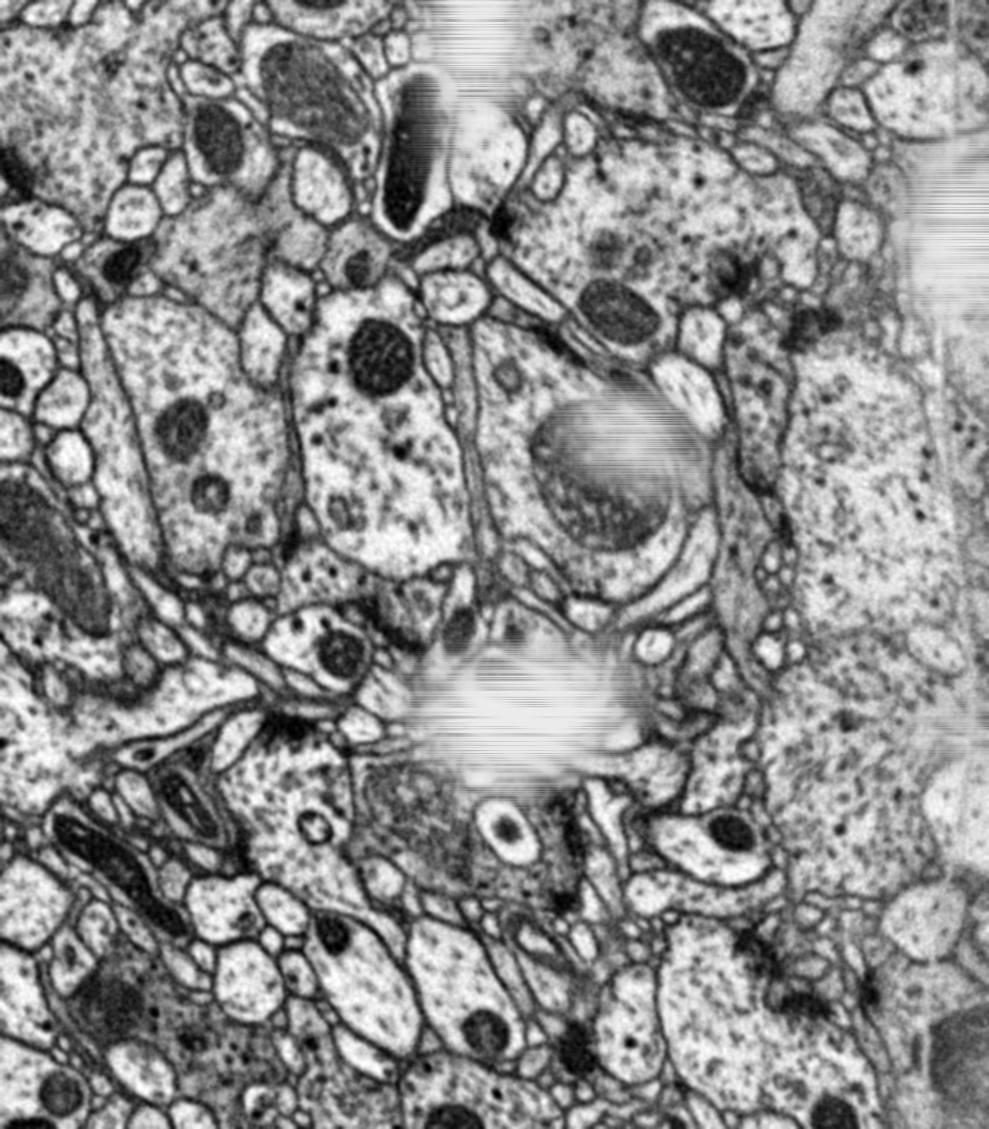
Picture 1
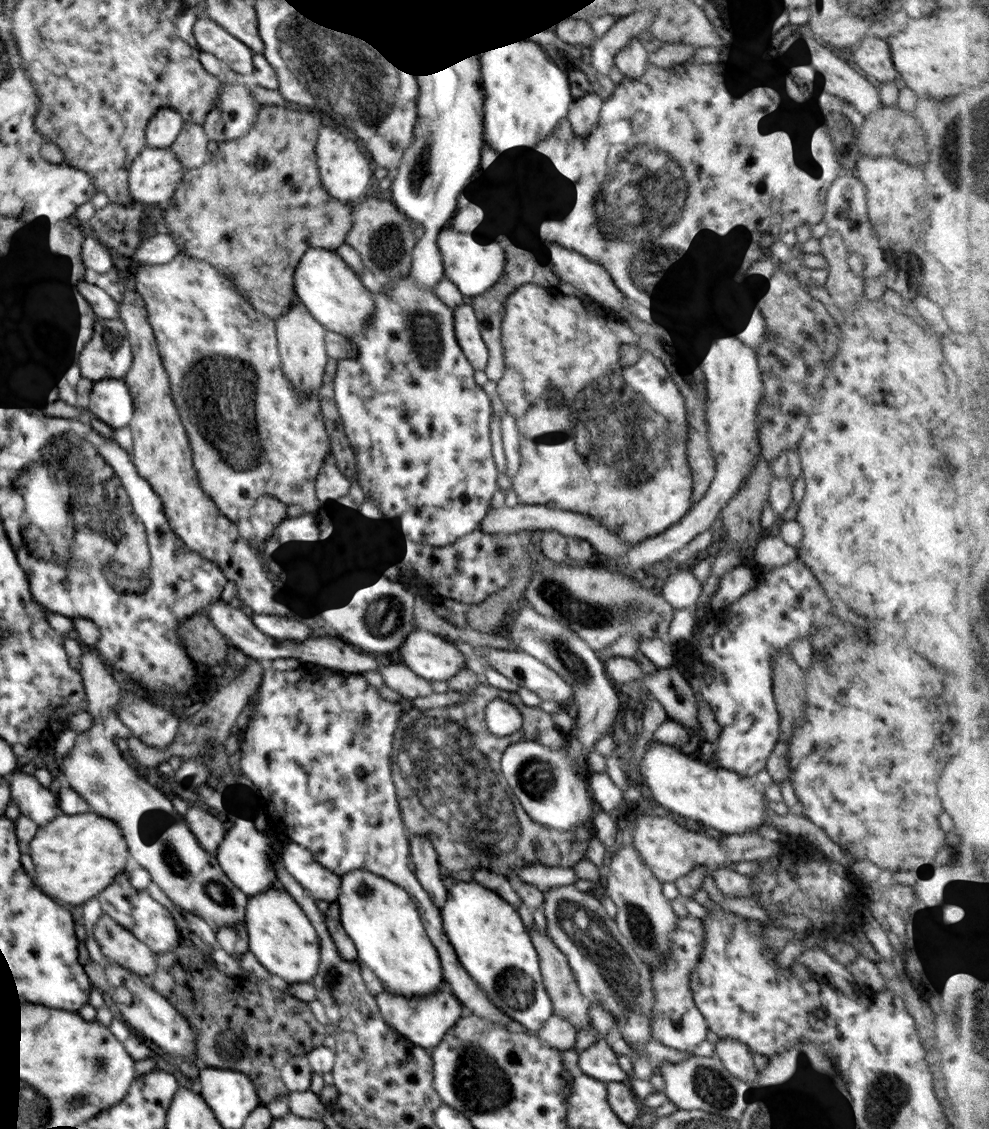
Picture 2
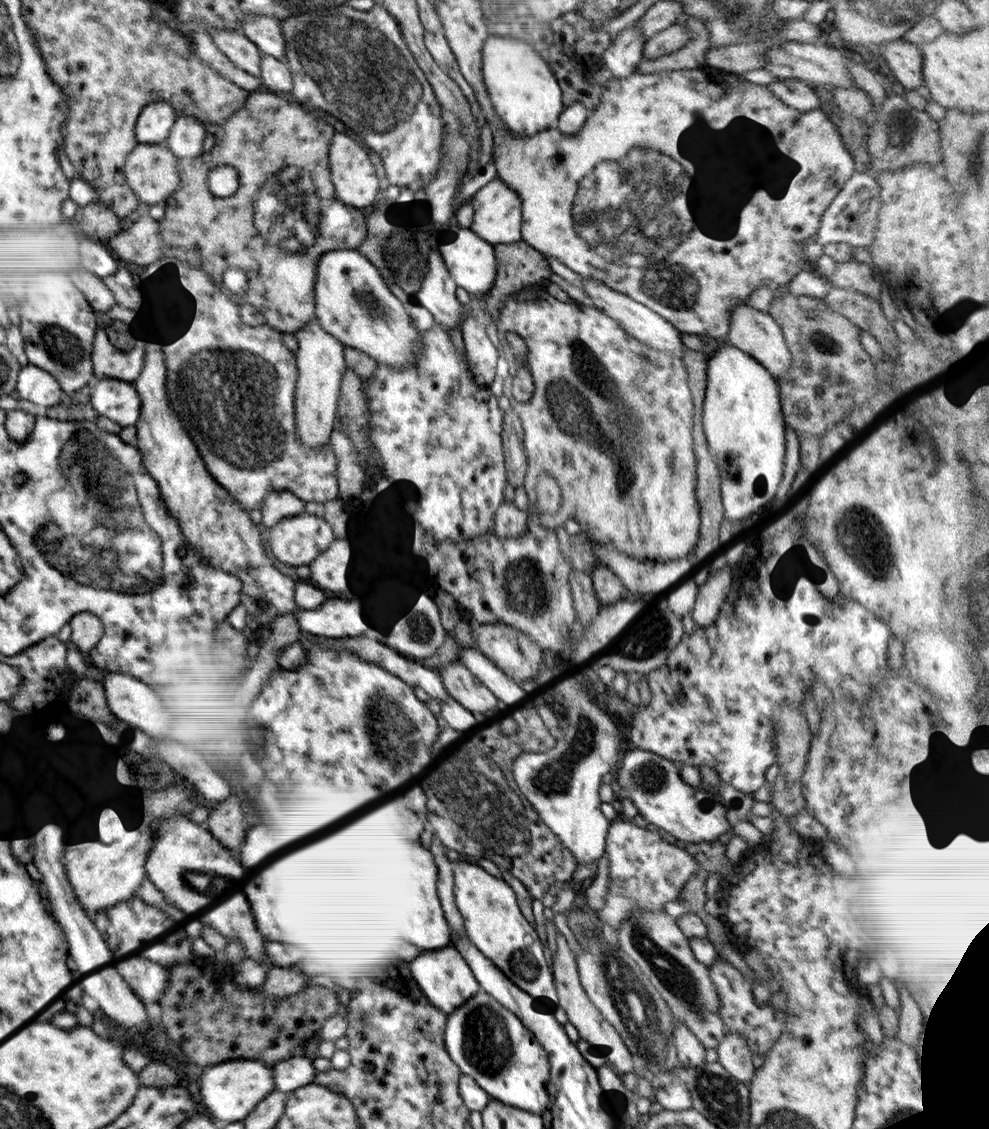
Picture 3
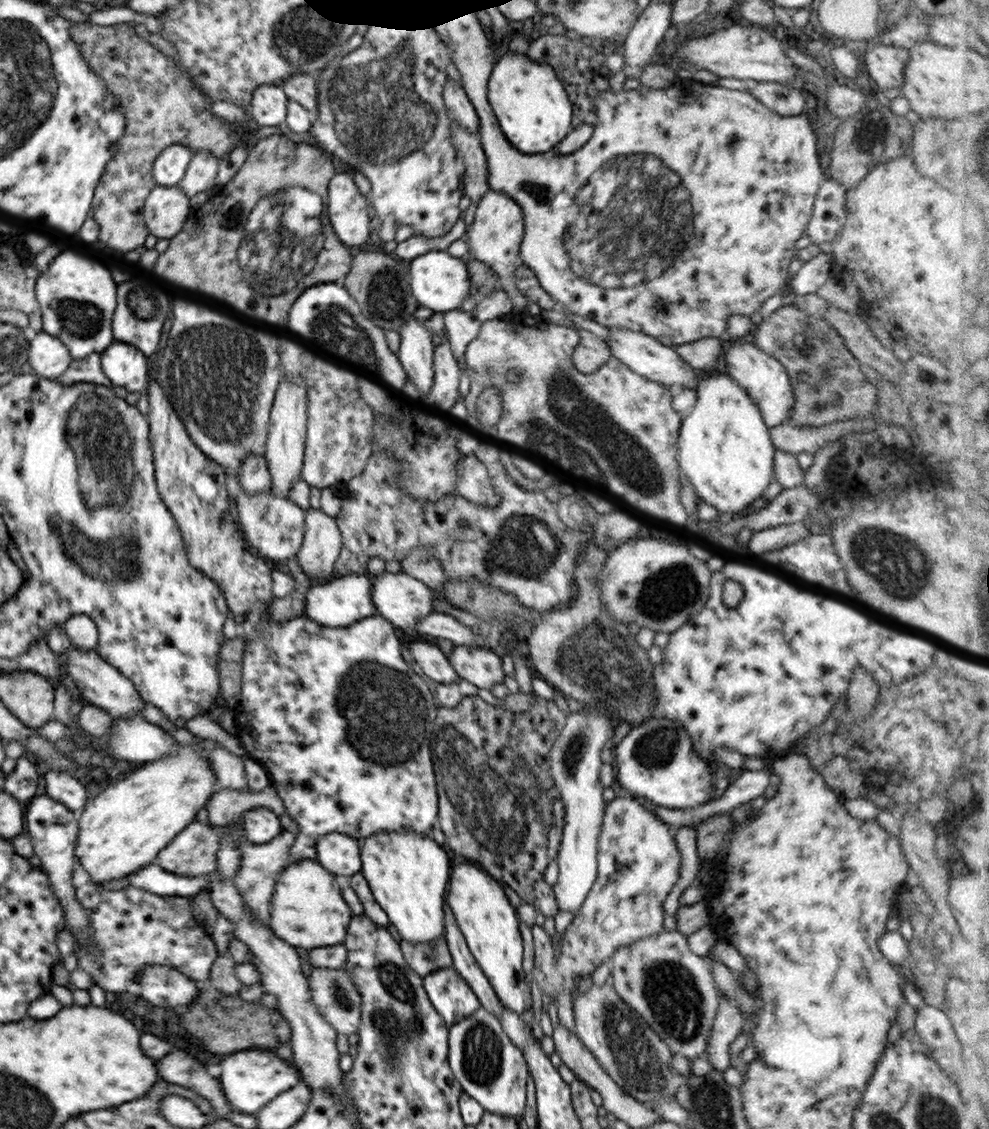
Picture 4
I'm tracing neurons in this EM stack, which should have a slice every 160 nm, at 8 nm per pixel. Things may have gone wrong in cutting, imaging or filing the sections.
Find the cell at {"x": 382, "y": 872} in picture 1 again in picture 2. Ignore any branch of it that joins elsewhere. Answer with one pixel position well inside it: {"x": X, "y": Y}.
{"x": 422, "y": 851}

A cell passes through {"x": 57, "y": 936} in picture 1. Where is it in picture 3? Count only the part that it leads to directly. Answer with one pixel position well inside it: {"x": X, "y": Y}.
{"x": 152, "y": 982}

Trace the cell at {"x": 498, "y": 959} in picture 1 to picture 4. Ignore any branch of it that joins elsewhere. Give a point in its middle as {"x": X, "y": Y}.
{"x": 572, "y": 1052}

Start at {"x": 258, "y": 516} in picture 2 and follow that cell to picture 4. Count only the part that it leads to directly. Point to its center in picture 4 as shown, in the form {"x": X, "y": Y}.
{"x": 254, "y": 475}

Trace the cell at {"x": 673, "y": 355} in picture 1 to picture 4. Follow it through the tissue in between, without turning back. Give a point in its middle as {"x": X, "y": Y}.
{"x": 725, "y": 449}

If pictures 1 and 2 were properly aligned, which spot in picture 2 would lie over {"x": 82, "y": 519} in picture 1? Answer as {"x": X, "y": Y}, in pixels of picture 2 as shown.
{"x": 122, "y": 474}

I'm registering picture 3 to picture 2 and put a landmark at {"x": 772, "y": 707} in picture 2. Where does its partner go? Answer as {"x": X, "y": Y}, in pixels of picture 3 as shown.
{"x": 766, "y": 726}

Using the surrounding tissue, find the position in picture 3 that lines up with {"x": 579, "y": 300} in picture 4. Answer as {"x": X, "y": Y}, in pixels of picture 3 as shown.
{"x": 594, "y": 281}

